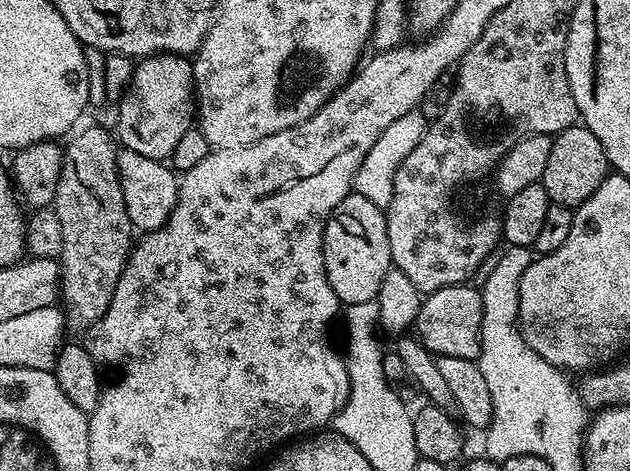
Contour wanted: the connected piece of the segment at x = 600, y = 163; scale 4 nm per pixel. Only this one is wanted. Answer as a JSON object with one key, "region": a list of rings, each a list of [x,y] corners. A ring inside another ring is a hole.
{"region":[[[574,125],[556,132],[552,136],[551,157],[547,157],[547,166],[540,177],[541,188],[547,193],[550,203],[558,203],[564,207],[577,208],[587,201],[595,189],[610,174],[609,158],[603,153],[603,145],[599,145],[599,137],[591,133],[584,125]]]}

